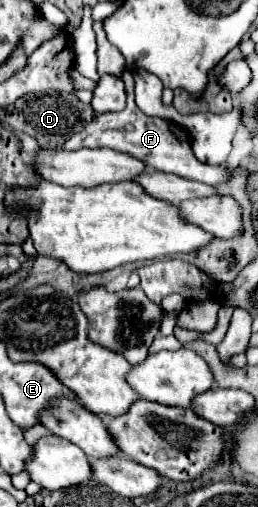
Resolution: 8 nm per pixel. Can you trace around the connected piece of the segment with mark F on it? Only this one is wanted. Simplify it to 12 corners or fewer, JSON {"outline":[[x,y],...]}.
{"outline":[[124,69],[126,107],[98,115],[76,147],[128,153],[156,171],[210,185],[234,169],[194,157],[184,127],[144,115]]}

